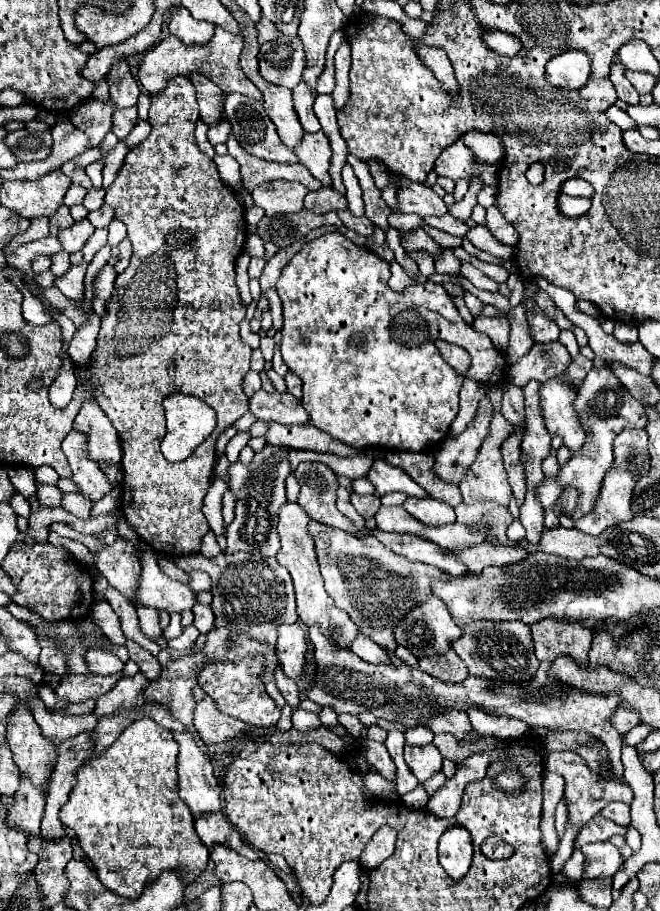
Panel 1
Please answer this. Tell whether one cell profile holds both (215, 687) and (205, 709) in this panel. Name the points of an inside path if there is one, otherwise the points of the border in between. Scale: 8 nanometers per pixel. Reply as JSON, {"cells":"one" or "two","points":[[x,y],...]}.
{"cells":"two","points":[[198,685],[203,689],[203,692],[207,693],[207,696],[211,697],[211,700],[215,701],[217,708],[221,709],[222,713],[262,729]]}

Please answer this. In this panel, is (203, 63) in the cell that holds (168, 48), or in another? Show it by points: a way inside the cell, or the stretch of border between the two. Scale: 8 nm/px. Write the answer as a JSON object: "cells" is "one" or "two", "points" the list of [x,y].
{"cells":"one","points":[[185,55]]}

